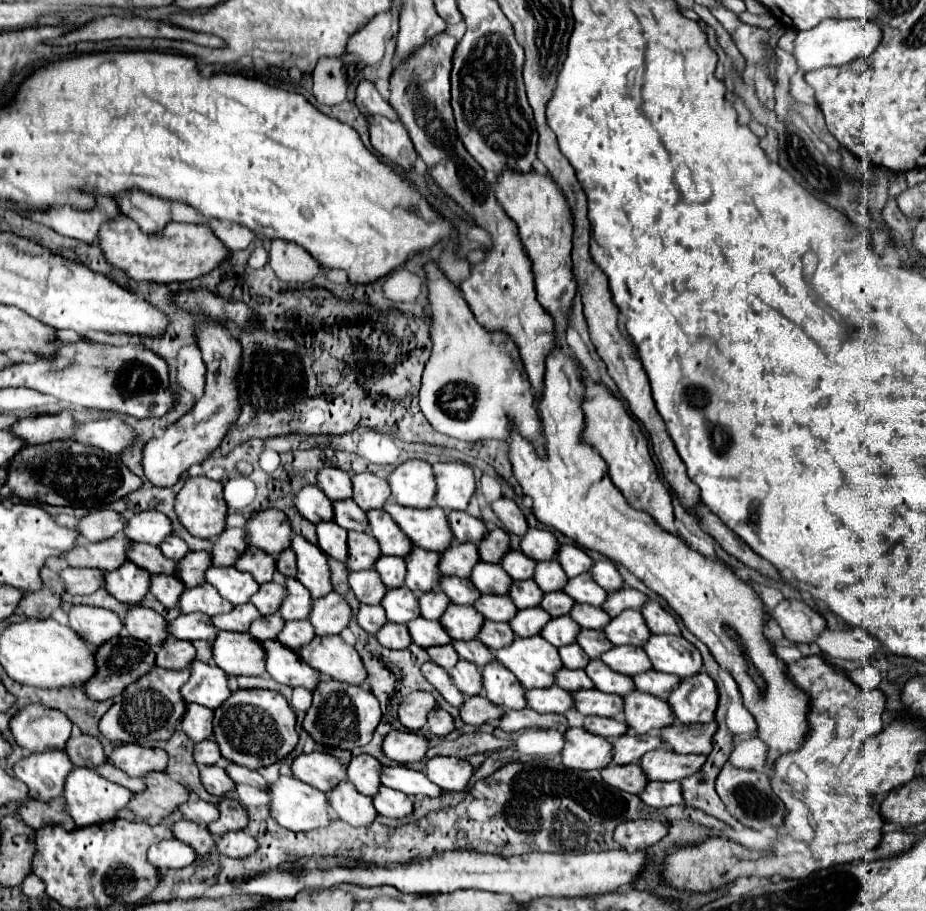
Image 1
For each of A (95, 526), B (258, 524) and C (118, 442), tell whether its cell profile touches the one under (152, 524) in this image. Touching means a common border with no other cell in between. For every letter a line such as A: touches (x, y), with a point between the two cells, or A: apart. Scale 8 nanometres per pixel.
A: touches (124, 524)
B: apart
C: apart

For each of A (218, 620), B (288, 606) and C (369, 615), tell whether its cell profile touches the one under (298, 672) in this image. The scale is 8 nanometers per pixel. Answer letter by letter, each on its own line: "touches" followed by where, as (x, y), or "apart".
A: apart
B: apart
C: apart

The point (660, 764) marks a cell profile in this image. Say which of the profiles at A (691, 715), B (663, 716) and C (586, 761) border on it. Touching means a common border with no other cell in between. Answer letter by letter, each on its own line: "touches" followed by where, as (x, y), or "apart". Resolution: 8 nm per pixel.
A: apart
B: apart
C: apart

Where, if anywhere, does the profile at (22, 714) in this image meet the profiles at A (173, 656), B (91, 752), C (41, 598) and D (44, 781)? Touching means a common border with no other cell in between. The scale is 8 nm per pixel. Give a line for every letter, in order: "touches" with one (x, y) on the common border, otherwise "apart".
A: apart
B: touches (67, 739)
C: apart
D: touches (45, 750)

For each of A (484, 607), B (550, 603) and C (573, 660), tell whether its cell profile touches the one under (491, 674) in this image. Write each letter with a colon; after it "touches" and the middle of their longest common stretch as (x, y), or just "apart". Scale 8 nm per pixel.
A: apart
B: apart
C: apart

